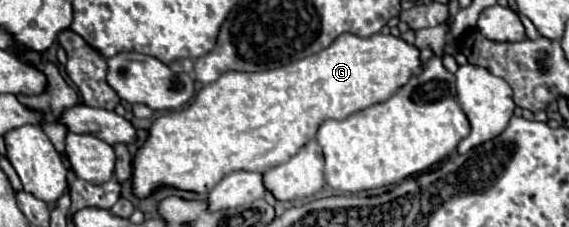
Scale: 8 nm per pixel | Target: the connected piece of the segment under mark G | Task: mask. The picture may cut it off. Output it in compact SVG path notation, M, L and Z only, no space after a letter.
M342 33L326 49L292 61L278 69L238 73L228 71L218 81L206 85L190 103L178 111L166 113L150 127L150 137L134 159L134 193L148 197L158 185L172 185L194 193L208 193L230 171L262 171L286 163L308 141L316 137L318 125L326 119L346 119L348 115L362 111L374 103L390 99L410 77L422 73L420 49L406 43L402 37L374 33L370 37L358 37L354 33Z

